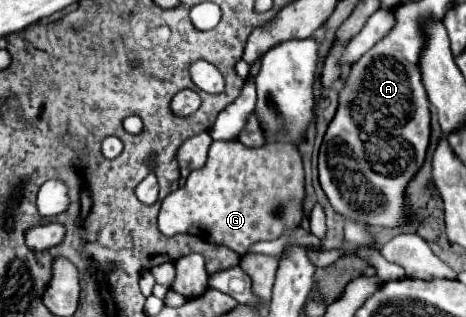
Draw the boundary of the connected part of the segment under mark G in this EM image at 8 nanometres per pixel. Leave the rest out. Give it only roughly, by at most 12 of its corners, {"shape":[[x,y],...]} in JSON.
{"shape":[[214,141],[160,231],[244,255],[300,225],[296,145]]}

